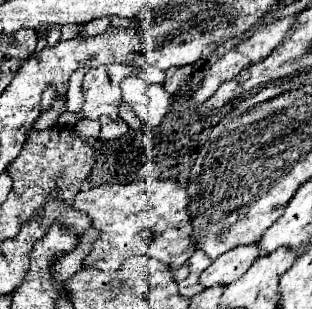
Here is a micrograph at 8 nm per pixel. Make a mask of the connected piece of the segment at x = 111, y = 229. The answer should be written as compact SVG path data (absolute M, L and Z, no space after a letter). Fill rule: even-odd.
M140 180L132 184L102 184L76 194L74 208L88 214L92 228L100 232L92 246L92 252L84 258L84 266L98 270L116 272L130 256L152 256L170 266L176 280L188 276L186 260L196 250L190 242L190 214L186 212L190 196L184 186L174 180ZM150 230L154 234L152 242L146 242L140 232Z

